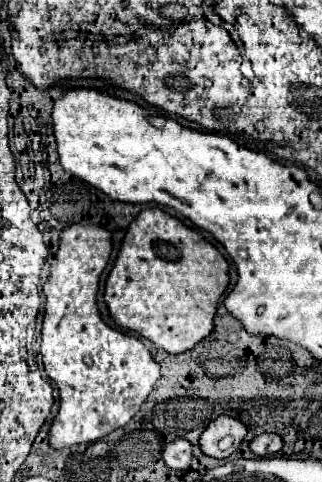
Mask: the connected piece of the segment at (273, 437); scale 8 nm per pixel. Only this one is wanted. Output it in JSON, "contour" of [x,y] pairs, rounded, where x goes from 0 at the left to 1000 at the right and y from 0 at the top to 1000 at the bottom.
{"contour":[[[807,900],[776,917],[776,934],[801,946],[839,946],[876,934],[876,909],[863,900]]]}

